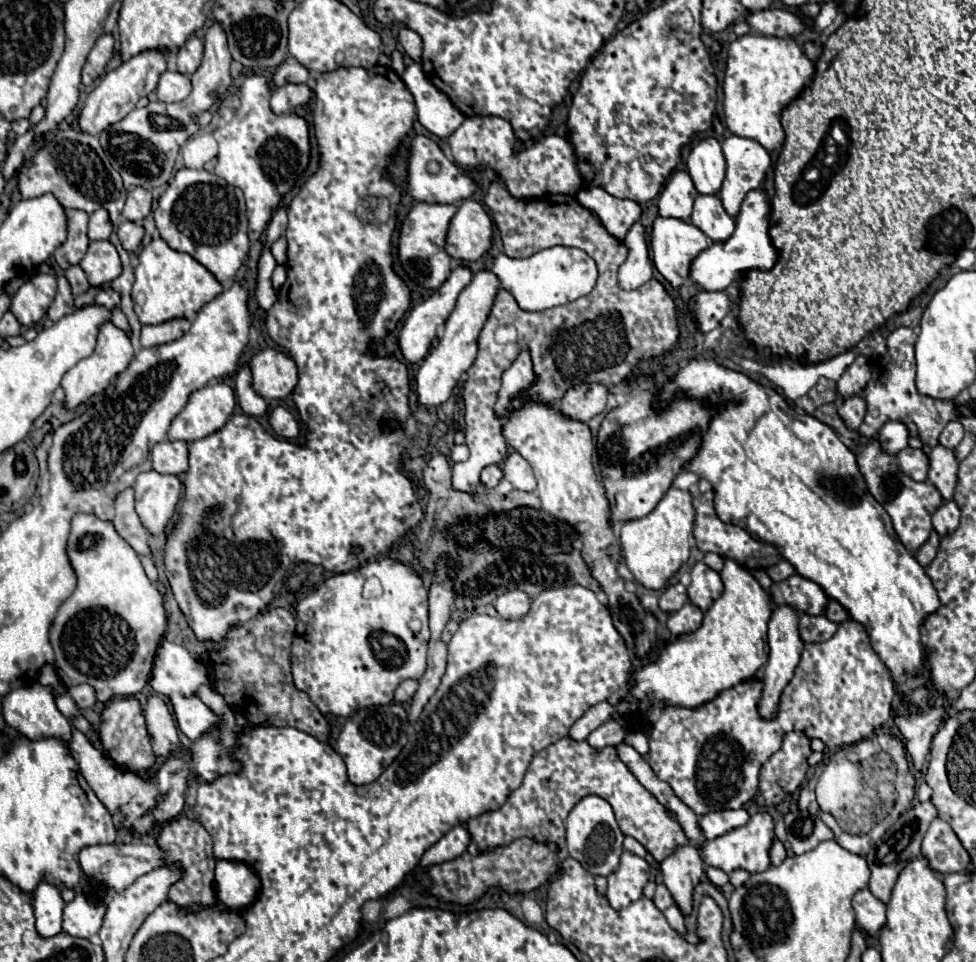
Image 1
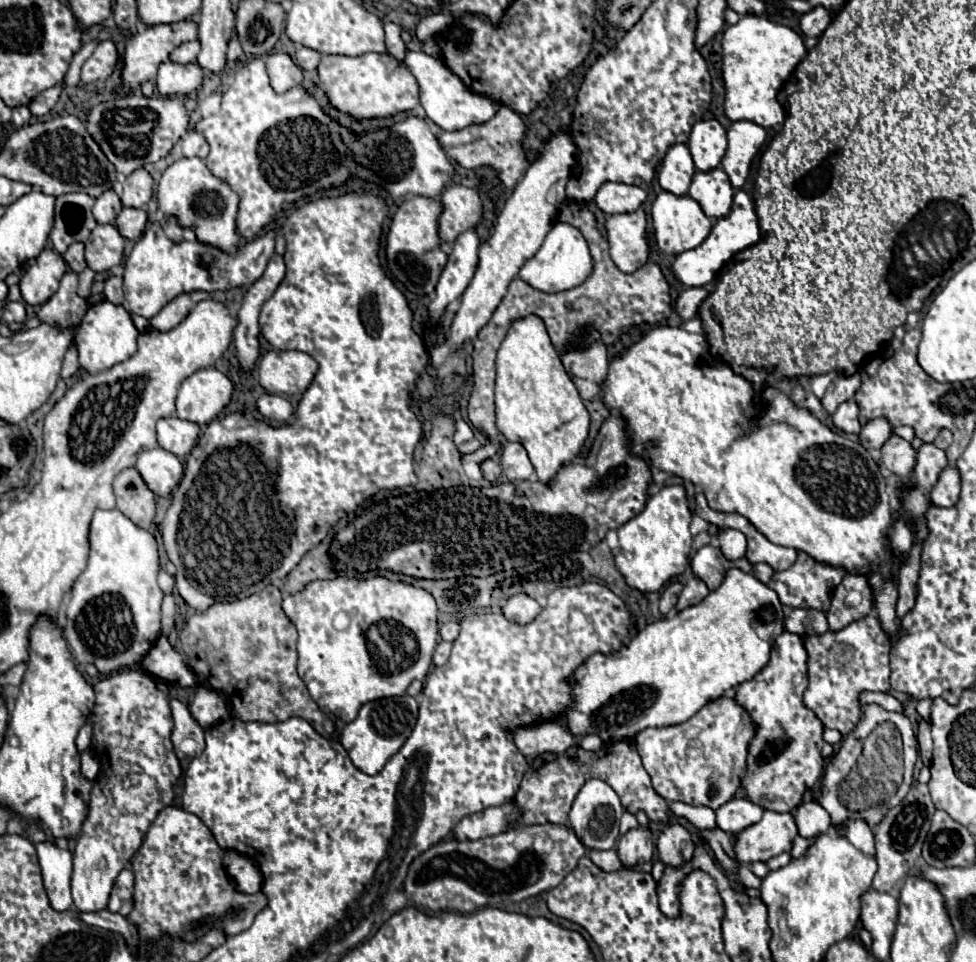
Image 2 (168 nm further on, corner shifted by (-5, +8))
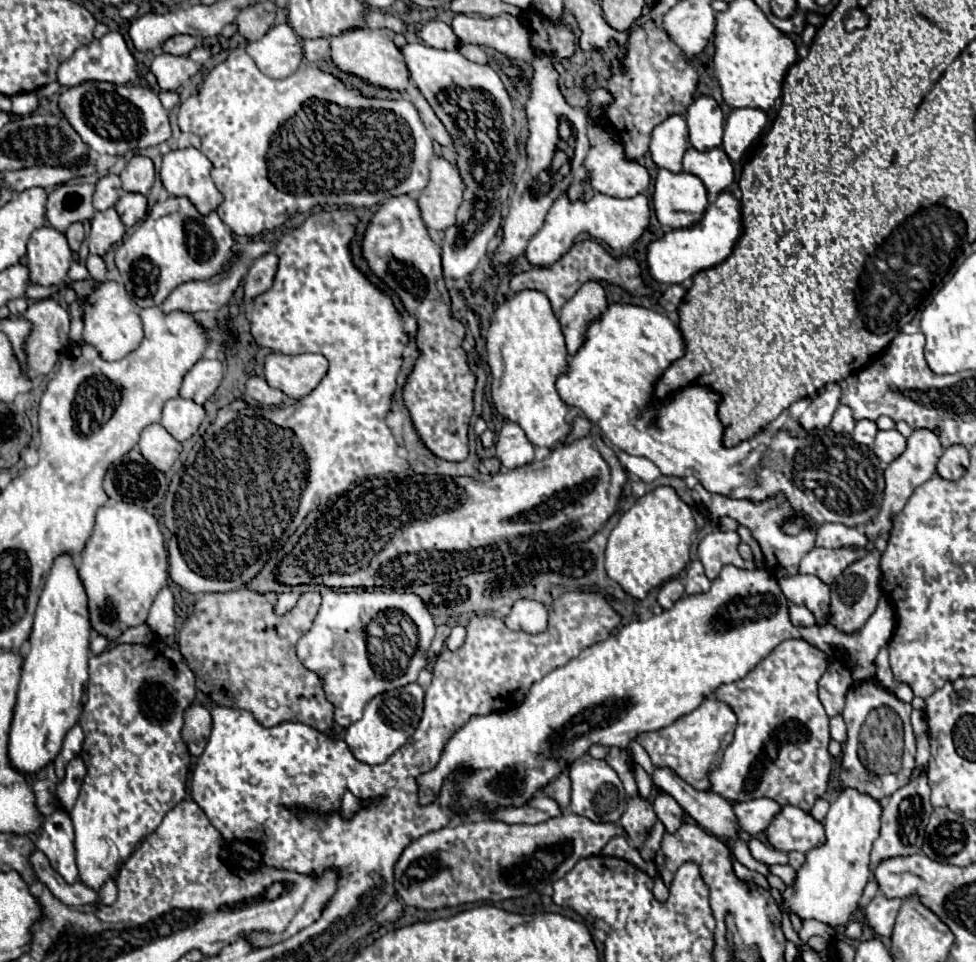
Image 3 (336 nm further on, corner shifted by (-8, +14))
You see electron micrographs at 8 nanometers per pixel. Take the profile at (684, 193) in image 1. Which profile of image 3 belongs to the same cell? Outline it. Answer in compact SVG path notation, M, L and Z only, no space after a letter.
M671 114L653 128L651 134L651 158L659 168L681 172L681 160L689 148L689 132L685 130L685 118Z

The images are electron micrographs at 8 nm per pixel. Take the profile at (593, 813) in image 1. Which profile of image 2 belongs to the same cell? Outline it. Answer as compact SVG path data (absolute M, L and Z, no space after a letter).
M592 778L582 786L582 790L578 792L578 796L572 804L570 826L588 850L612 850L620 836L618 828L620 828L622 812L624 812L624 808L620 804L618 794L606 782Z

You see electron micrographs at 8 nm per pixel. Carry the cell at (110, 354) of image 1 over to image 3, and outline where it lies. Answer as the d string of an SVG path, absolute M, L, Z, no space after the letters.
M113 280L99 282L95 290L83 302L83 340L93 344L101 358L105 360L119 360L133 352L143 340L143 328L125 288Z

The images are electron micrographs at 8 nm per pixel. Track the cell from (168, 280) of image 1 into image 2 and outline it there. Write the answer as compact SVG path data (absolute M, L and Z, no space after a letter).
M164 218L150 224L142 238L132 248L132 254L124 264L124 296L130 312L144 318L156 316L170 300L186 292L224 292L234 286L250 286L274 256L276 230L268 230L264 236L238 248L234 256L198 242L190 228L180 228L176 218Z

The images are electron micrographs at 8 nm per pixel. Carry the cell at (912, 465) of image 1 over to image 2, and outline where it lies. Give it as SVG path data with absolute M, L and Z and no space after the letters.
M890 436L882 446L882 464L900 478L908 478L914 470L916 450L910 442L900 436Z

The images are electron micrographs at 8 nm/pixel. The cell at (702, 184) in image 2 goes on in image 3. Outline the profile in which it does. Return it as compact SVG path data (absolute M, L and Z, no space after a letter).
M693 146L687 148L683 154L683 170L699 176L709 194L719 194L733 182L733 164L721 148L703 152L693 150Z

